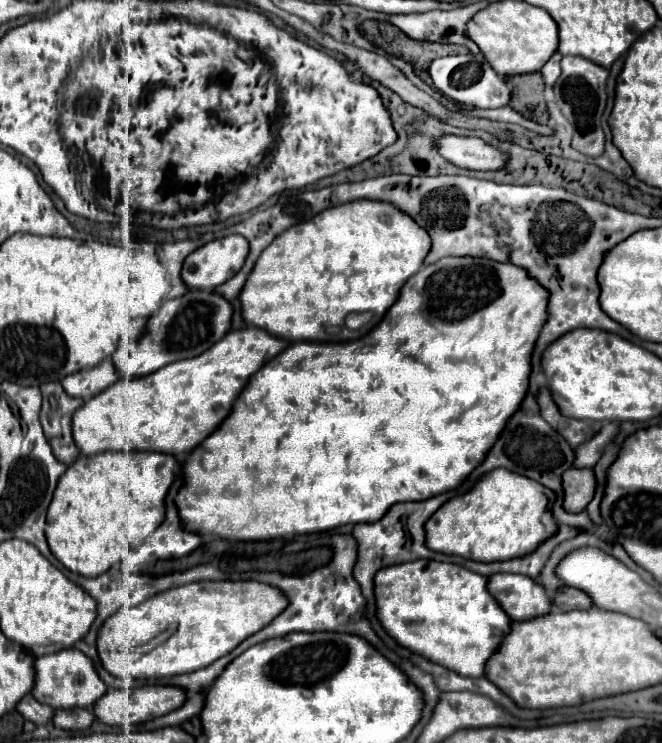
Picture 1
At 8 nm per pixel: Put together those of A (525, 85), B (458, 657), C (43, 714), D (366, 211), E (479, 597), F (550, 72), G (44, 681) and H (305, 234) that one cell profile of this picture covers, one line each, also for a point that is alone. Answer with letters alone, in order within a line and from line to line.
A
B E
C
D H
F
G

